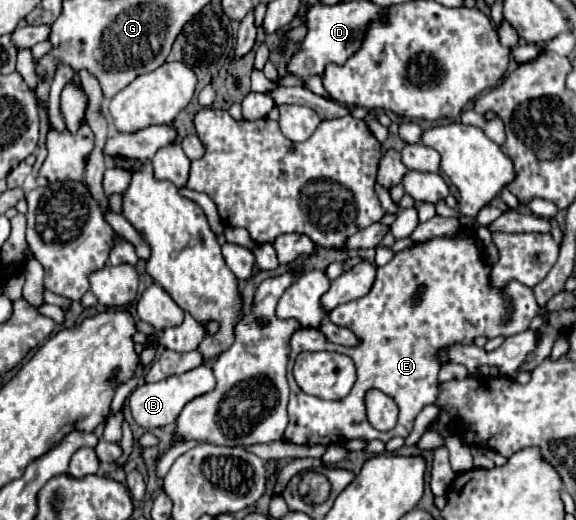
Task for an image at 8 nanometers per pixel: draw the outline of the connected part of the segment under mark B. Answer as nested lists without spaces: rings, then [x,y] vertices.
[[[201,364],[185,374],[179,374],[179,376],[171,376],[171,378],[165,378],[161,382],[155,382],[155,384],[149,384],[145,382],[143,386],[137,386],[127,402],[129,402],[129,408],[131,408],[131,414],[135,418],[135,422],[139,426],[143,426],[145,430],[153,430],[153,428],[159,428],[159,426],[167,426],[167,424],[173,424],[181,412],[181,408],[191,402],[193,398],[197,396],[203,396],[205,392],[211,392],[215,388],[215,376],[211,372],[211,366],[207,364]]]

